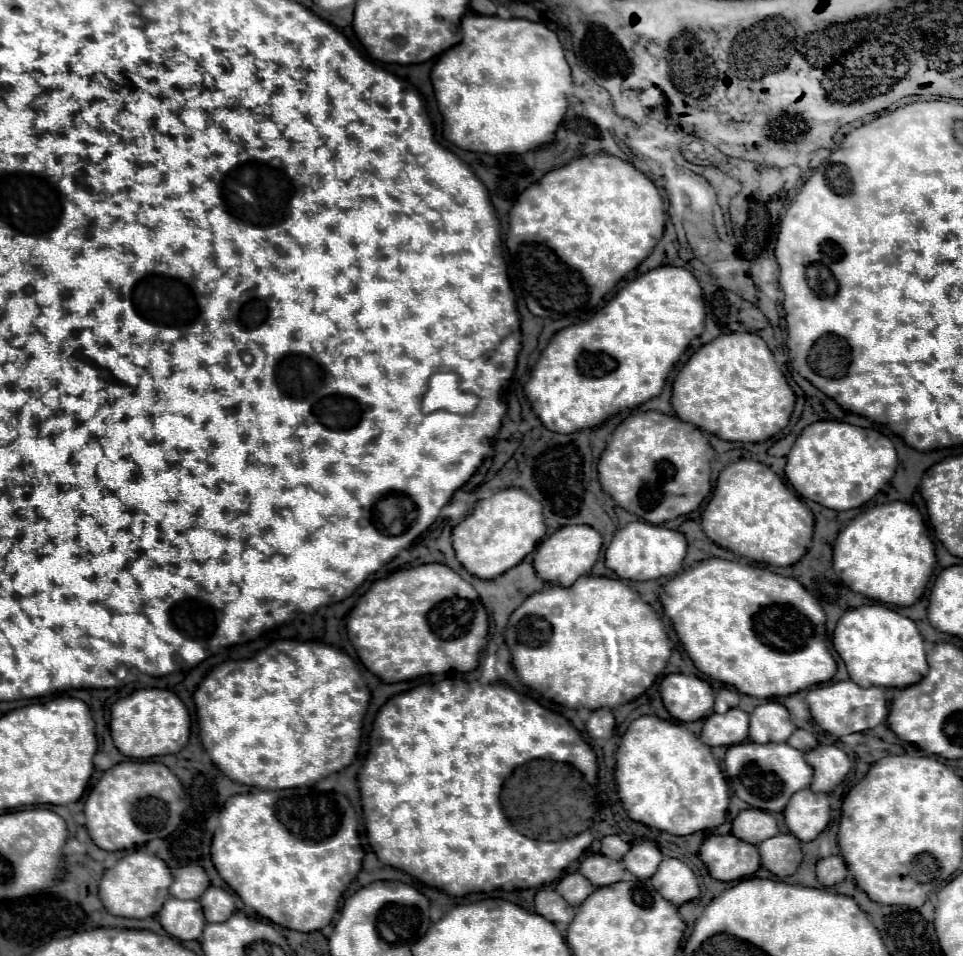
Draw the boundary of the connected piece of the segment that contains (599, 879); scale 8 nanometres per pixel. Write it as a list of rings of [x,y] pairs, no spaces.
[[[595,854],[595,856],[587,856],[581,862],[579,868],[581,874],[585,874],[585,878],[593,884],[593,886],[609,886],[613,882],[621,882],[625,868],[621,862],[605,858],[603,854]]]

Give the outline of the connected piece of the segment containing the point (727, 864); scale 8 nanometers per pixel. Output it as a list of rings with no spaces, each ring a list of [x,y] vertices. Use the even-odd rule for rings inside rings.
[[[733,834],[707,836],[701,844],[699,858],[707,866],[711,878],[723,882],[753,876],[761,866],[757,848],[733,838]]]

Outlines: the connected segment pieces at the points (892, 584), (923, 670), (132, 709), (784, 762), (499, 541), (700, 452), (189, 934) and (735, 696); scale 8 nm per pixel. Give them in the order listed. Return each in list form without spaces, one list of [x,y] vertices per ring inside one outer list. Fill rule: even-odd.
[[[905,502],[871,506],[853,518],[837,536],[833,546],[833,570],[845,586],[875,602],[891,606],[915,604],[931,578],[935,546],[917,508]]]
[[[865,604],[847,610],[833,632],[833,648],[845,662],[849,678],[857,682],[857,686],[905,688],[917,684],[929,670],[923,636],[915,622],[883,604]]]
[[[141,688],[113,704],[109,728],[121,754],[129,758],[151,758],[177,754],[187,744],[191,722],[185,704],[171,690]]]
[[[751,740],[729,746],[725,754],[725,772],[735,794],[751,808],[759,808],[765,812],[783,812],[789,798],[797,790],[809,788],[813,778],[813,770],[809,770],[809,764],[805,762],[801,750],[789,744],[755,744]]]
[[[507,488],[507,490],[499,490],[491,498],[479,500],[475,504],[473,512],[453,528],[451,538],[453,538],[455,556],[469,574],[473,574],[477,578],[497,578],[503,572],[507,572],[509,568],[517,566],[527,554],[531,554],[535,550],[535,546],[539,544],[539,540],[545,536],[545,532],[547,532],[547,526],[545,526],[541,504],[521,488]]]
[[[636,410],[609,436],[607,448],[603,450],[597,464],[599,482],[603,490],[617,502],[617,506],[643,518],[649,524],[663,524],[667,520],[693,512],[709,494],[713,456],[715,456],[715,450],[711,448],[711,444],[707,442],[707,438],[697,426],[679,420],[679,428],[677,428],[677,420],[667,414]]]
[[[169,898],[157,914],[163,930],[177,940],[199,940],[205,916],[197,900]]]
[[[725,686],[715,696],[715,712],[719,712],[719,714],[725,714],[727,710],[735,708],[737,704],[739,704],[739,692],[735,688]]]

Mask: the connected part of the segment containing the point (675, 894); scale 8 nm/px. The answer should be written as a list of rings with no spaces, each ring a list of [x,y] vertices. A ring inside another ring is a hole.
[[[665,858],[651,878],[655,890],[675,906],[699,896],[699,884],[693,870],[675,858]]]

